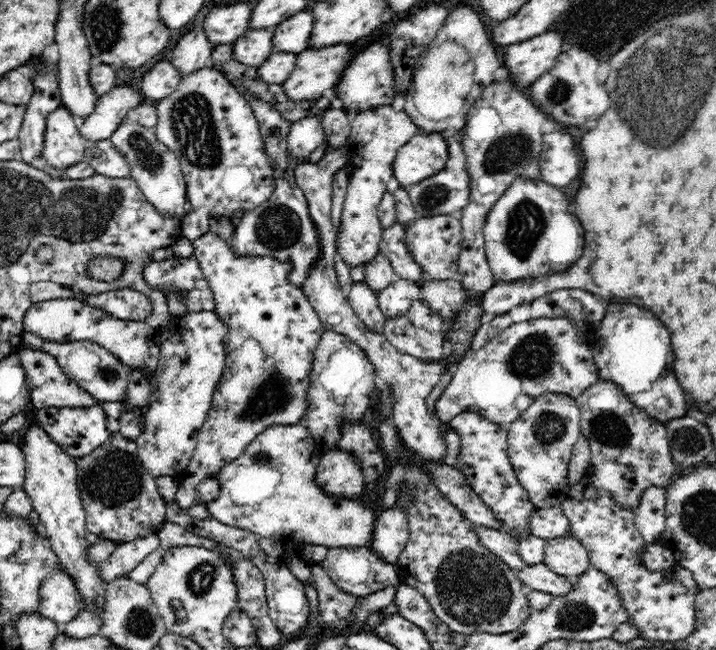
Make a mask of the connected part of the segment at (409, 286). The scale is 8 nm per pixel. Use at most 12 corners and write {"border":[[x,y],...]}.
{"border":[[403,279],[377,292],[386,318],[403,316],[422,298],[417,283]]}

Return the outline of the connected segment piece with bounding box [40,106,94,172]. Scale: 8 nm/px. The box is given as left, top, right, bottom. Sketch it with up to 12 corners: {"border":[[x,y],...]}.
{"border":[[64,106],[47,116],[40,156],[64,172],[94,143]]}

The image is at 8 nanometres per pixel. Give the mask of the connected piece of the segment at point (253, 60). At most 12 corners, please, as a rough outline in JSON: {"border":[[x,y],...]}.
{"border":[[273,30],[246,31],[233,42],[236,62],[259,67],[274,52]]}

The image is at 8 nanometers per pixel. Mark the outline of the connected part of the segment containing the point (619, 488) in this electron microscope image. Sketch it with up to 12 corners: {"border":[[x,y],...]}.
{"border":[[601,379],[575,398],[590,481],[636,510],[675,479],[667,425]]}

